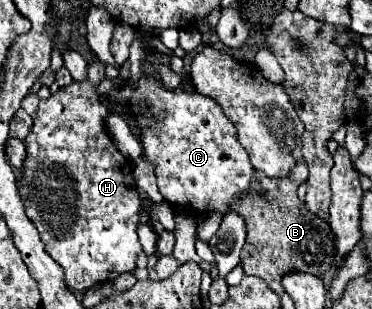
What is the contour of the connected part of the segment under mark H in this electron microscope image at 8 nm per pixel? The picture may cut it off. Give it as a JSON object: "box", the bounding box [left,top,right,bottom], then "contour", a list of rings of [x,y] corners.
{"box":[16,60,142,290],"contour":[[[92,60],[84,80],[72,80],[48,100],[40,100],[40,106],[32,116],[34,124],[30,134],[24,138],[26,160],[20,170],[22,176],[16,182],[20,198],[24,200],[26,216],[32,220],[32,224],[36,224],[40,240],[44,240],[44,248],[48,248],[52,260],[64,268],[64,280],[74,290],[86,290],[96,282],[108,280],[110,274],[114,280],[124,272],[132,272],[136,268],[136,258],[142,252],[136,234],[140,226],[142,200],[130,172],[130,160],[122,156],[106,130],[110,106],[98,92],[104,72],[106,66],[100,60]]]}

